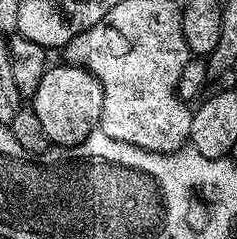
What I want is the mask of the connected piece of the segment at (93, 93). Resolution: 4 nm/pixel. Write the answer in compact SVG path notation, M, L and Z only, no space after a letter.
M51 65L44 72L44 80L40 80L40 88L36 88L32 99L32 109L36 112L36 120L40 120L44 132L50 137L55 147L65 148L67 146L78 146L88 135L99 129L102 120L102 109L104 108L104 96L100 80L89 74L83 66Z

